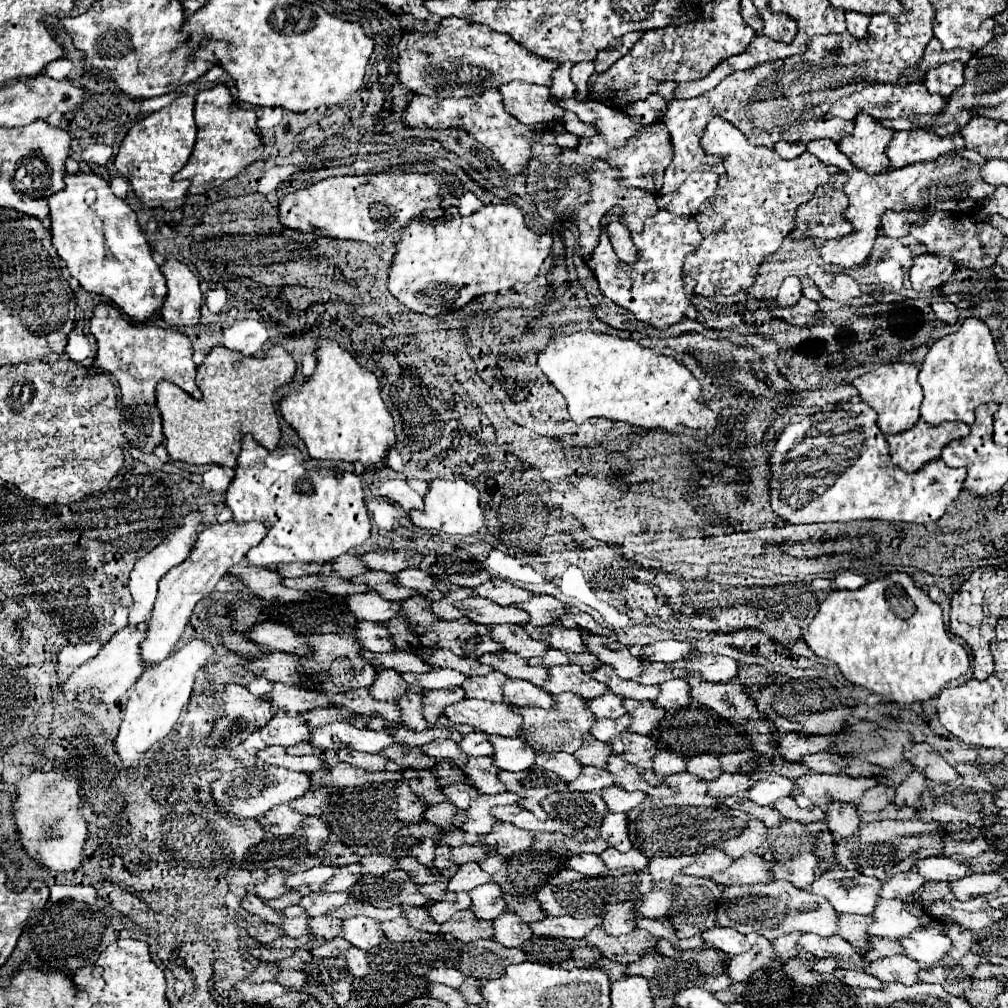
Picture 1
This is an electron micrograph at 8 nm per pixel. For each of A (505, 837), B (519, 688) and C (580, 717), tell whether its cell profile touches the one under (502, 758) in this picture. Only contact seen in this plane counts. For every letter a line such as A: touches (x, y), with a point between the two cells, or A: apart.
A: apart
B: apart
C: touches (529, 744)

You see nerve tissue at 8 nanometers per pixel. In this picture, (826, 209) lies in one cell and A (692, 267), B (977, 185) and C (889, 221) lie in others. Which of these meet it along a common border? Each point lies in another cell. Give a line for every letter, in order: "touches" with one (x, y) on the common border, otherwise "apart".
A: touches (810, 199)
B: touches (846, 206)
C: apart

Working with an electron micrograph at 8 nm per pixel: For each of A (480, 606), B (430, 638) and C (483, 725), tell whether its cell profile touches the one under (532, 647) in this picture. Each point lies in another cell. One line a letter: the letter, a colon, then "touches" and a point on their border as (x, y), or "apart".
A: touches (508, 623)
B: touches (495, 638)
C: apart

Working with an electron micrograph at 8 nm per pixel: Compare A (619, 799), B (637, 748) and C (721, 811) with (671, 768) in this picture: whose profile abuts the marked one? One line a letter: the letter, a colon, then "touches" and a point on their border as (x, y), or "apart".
A: apart
B: touches (654, 757)
C: touches (675, 773)

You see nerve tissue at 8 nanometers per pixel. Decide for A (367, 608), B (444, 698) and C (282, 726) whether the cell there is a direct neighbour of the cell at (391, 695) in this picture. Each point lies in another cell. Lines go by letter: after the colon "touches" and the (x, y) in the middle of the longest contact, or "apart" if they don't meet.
A: apart
B: apart
C: apart

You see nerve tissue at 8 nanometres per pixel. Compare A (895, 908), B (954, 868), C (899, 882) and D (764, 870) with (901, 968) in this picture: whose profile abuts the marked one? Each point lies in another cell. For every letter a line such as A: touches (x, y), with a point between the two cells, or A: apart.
A: apart
B: apart
C: apart
D: apart

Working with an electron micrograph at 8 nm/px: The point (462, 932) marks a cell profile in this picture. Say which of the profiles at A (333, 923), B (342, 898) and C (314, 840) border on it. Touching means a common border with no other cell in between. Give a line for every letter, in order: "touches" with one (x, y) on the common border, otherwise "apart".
A: apart
B: apart
C: apart

